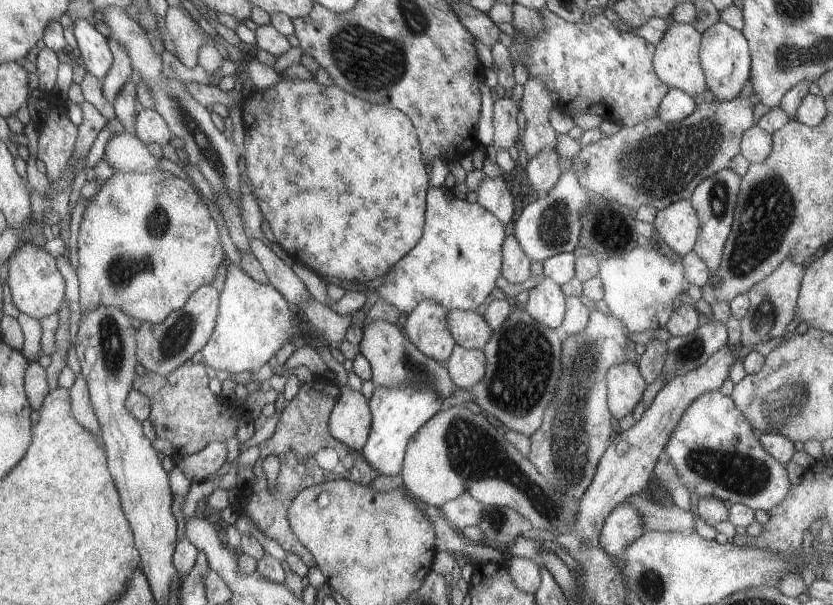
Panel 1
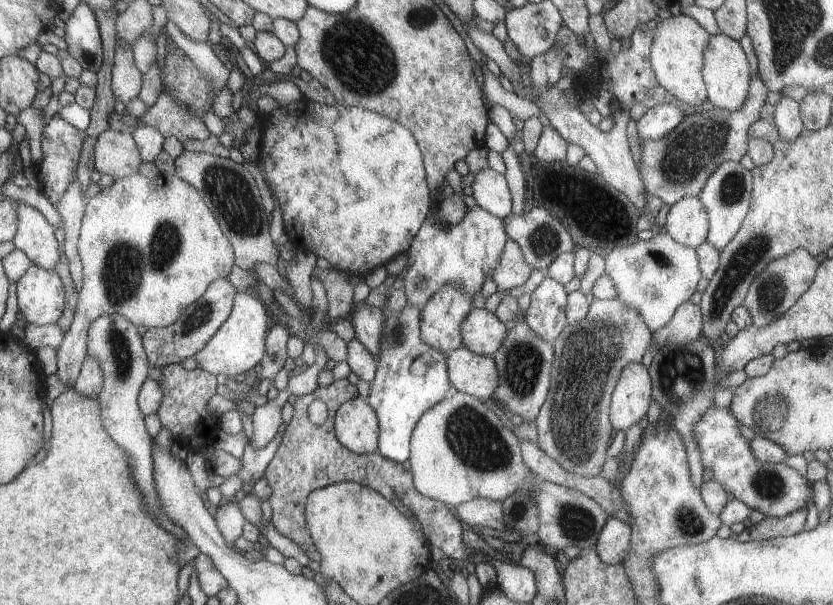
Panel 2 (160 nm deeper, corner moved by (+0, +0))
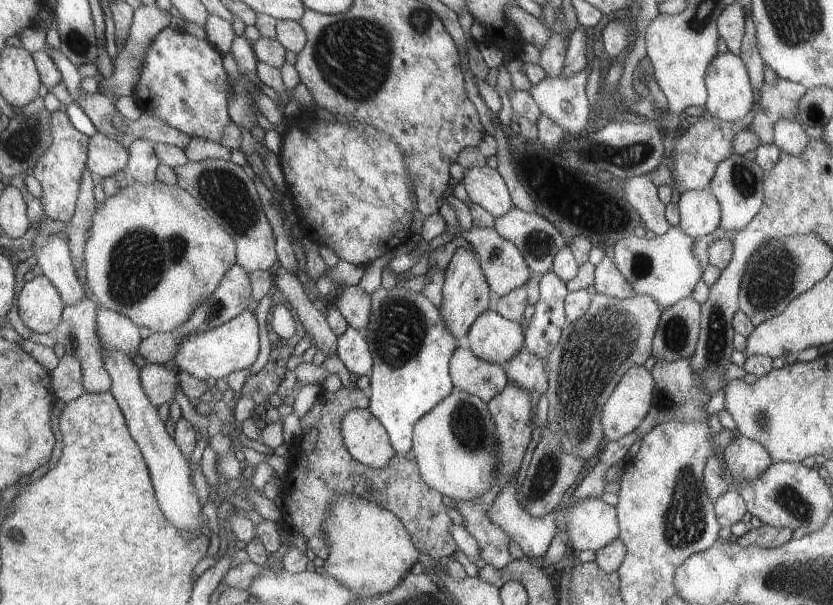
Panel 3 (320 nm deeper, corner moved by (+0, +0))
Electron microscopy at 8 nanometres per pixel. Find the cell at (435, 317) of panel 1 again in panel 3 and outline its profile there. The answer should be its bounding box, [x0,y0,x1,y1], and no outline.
[439,248,489,338]

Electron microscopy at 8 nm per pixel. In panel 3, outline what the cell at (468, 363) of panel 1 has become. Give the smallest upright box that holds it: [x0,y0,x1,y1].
[449,345,506,403]

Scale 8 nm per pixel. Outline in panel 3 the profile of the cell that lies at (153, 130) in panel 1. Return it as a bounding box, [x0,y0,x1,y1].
[105,138,159,196]

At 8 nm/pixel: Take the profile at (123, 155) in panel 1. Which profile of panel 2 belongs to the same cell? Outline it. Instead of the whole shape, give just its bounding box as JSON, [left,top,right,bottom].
[96,130,139,179]

